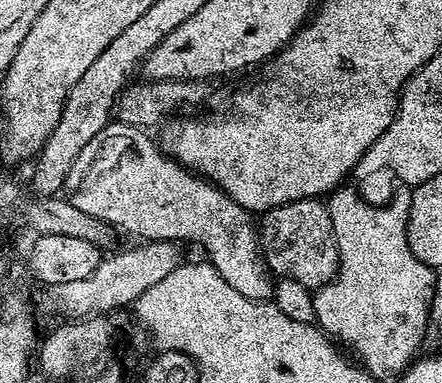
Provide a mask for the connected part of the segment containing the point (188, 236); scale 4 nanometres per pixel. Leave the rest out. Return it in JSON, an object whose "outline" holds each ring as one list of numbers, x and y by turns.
{"outline":[[109,121,78,153,70,176,70,202,74,209,90,213,103,223,109,223,117,232,137,235,137,240,161,243,179,241,181,244,197,243,205,251,213,269,242,293,242,297,268,301,274,295,274,275,269,270,260,247,260,232,253,212,238,205,221,187,204,178,203,175,183,167,179,161,166,154,159,142,151,139,147,130,131,127,119,121]]}

